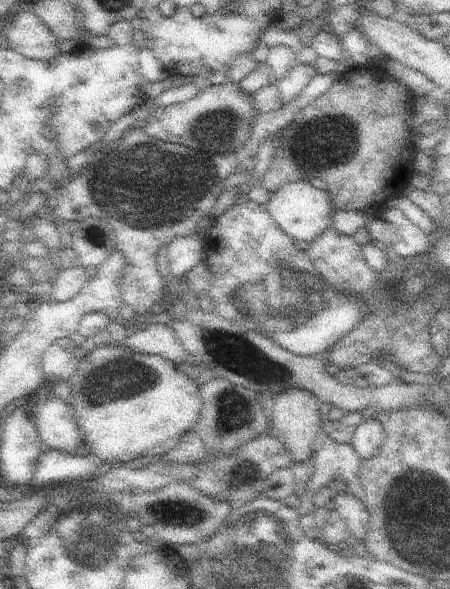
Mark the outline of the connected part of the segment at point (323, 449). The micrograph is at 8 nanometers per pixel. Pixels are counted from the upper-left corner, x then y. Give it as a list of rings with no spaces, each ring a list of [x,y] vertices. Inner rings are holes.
[[[319,430],[315,440],[313,440],[313,460],[315,460],[315,472],[313,472],[313,478],[311,478],[305,494],[299,498],[299,506],[297,506],[299,518],[303,518],[307,514],[313,514],[317,510],[317,506],[313,504],[313,496],[317,492],[321,492],[325,486],[329,486],[331,482],[335,482],[335,480],[343,480],[347,484],[347,490],[353,496],[357,496],[361,502],[365,502],[365,492],[363,492],[361,482],[359,482],[359,468],[361,468],[363,460],[357,456],[357,452],[351,444],[339,444],[339,442],[331,440],[323,430]]]

